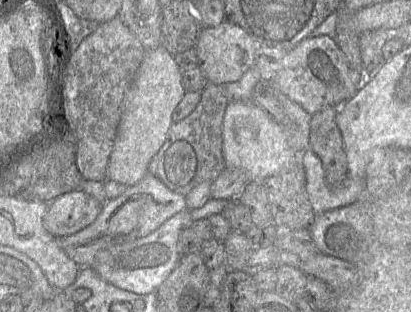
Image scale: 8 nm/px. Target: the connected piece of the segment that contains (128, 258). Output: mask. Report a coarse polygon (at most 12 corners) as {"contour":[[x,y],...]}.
{"contour":[[213,181],[185,196],[186,208],[148,236],[100,251],[92,269],[119,289],[156,292],[181,257],[191,211]]}

